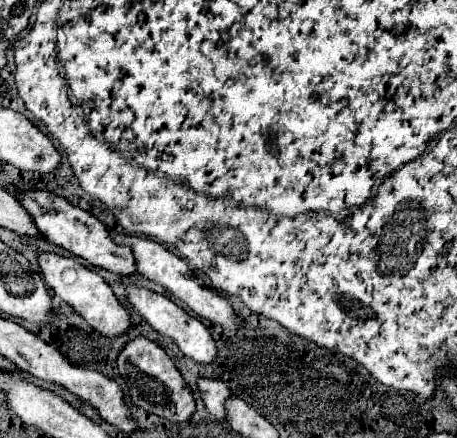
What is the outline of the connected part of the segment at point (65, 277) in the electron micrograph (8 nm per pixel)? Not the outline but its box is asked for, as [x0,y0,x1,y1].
[38,252,130,336]

